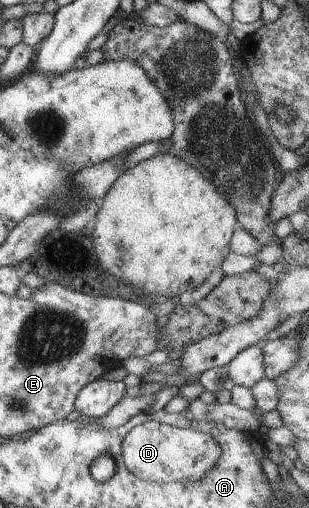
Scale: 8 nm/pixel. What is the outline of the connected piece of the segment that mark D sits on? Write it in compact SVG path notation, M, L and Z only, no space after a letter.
M158 421L136 425L120 442L126 468L138 478L154 483L194 483L200 481L221 457L215 438L207 432L181 429Z

